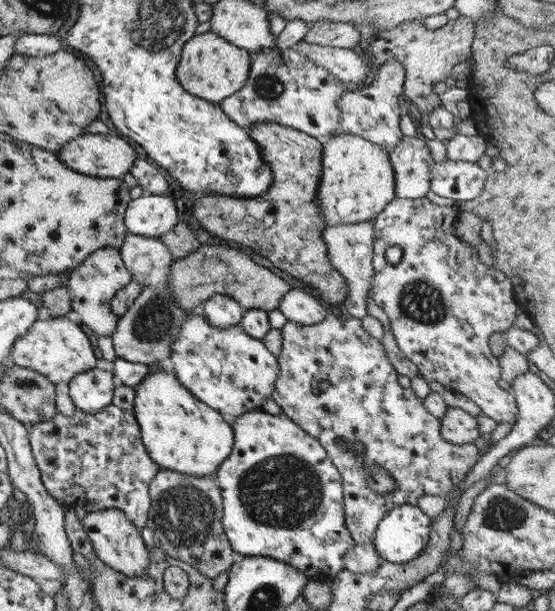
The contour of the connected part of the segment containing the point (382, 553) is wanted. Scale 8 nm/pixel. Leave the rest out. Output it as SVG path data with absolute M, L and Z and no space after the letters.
M402 504L387 511L377 523L372 545L377 556L383 561L393 564L409 562L416 559L427 546L429 529L431 520L416 504Z

